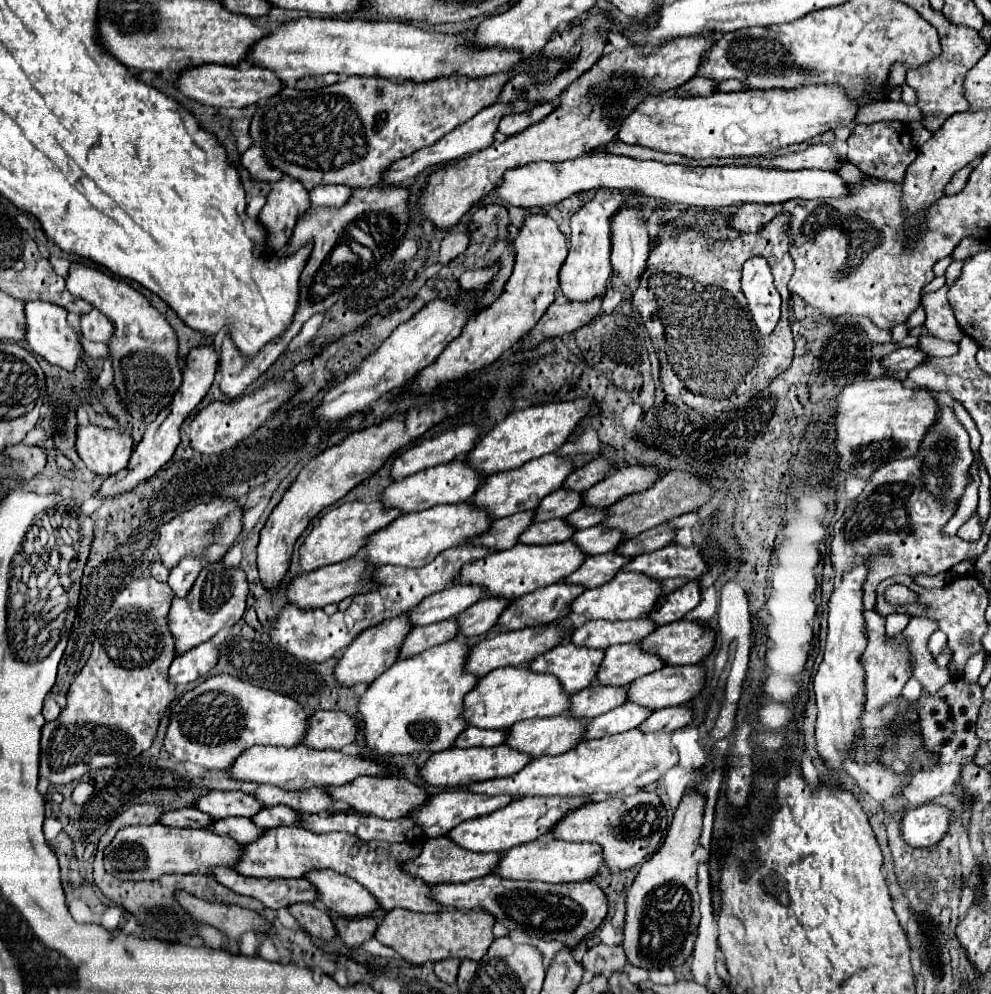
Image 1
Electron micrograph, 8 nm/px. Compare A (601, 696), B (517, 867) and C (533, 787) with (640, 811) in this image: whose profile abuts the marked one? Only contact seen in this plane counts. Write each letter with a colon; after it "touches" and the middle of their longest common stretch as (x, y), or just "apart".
A: apart
B: touches (579, 842)
C: touches (604, 797)

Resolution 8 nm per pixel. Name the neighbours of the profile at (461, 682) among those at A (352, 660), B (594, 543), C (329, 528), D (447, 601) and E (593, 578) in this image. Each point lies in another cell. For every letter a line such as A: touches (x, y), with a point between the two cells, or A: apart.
A: touches (384, 671)
B: apart
C: apart
D: apart
E: apart

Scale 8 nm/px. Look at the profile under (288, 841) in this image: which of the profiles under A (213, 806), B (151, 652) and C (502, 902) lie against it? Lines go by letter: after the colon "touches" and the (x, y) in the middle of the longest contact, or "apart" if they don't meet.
A: apart
B: apart
C: touches (434, 900)

